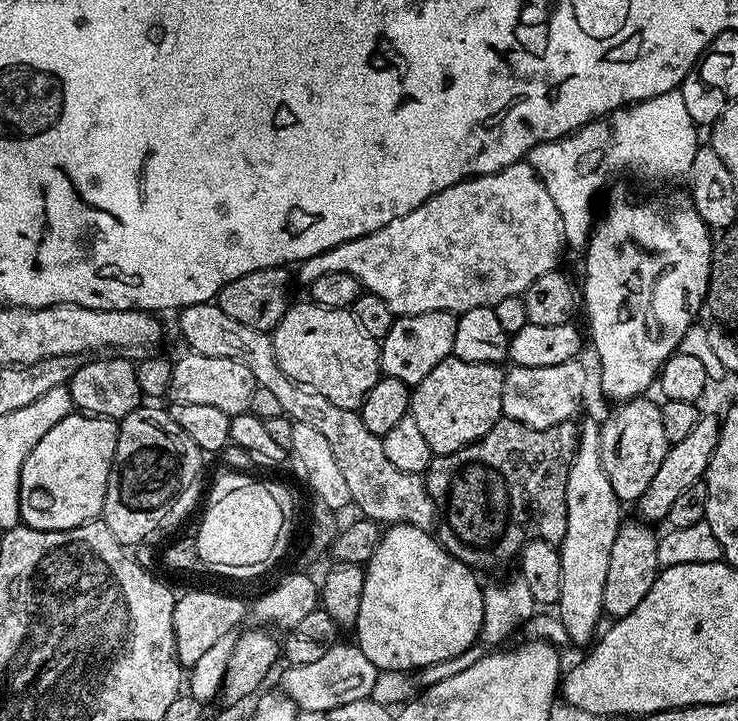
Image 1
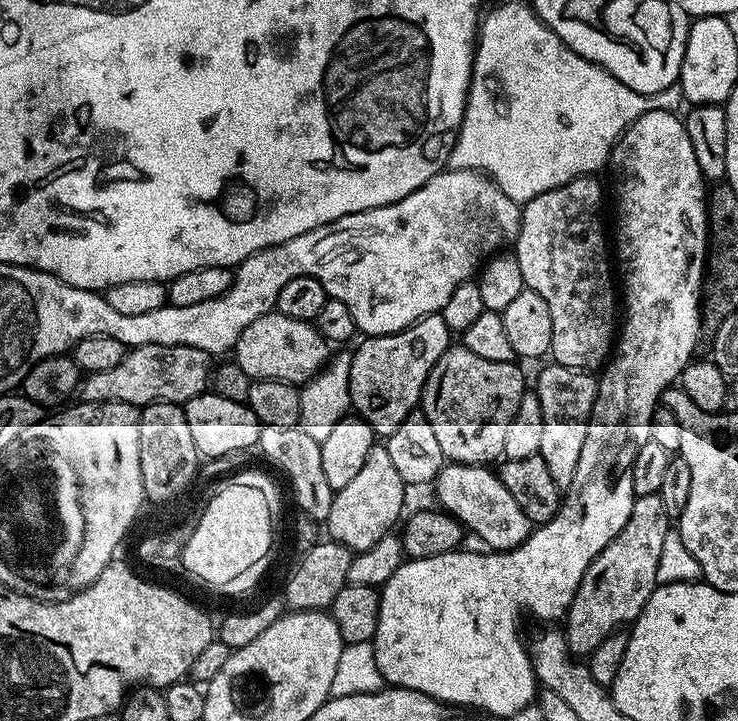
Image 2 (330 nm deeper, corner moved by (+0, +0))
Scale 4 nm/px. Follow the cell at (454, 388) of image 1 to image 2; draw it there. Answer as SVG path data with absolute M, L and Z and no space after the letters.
M449 346L434 362L424 383L422 415L433 428L445 461L488 466L491 460L503 457L506 429L518 414L518 402L526 391L519 366L512 360L490 362L490 358L478 358L463 346Z

